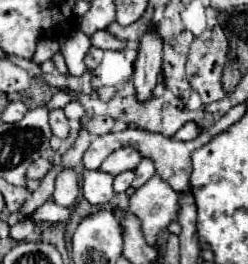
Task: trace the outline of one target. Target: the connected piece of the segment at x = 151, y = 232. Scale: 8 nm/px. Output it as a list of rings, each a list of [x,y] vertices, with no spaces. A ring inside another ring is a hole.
[[[152,176],[130,196],[128,214],[140,220],[146,242],[156,248],[160,234],[178,216],[178,194],[160,176]]]

